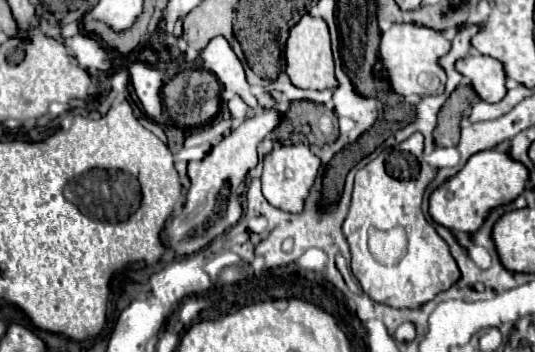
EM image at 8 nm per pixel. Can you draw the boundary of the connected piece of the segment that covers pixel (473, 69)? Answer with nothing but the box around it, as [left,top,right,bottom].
[456,54,506,104]

